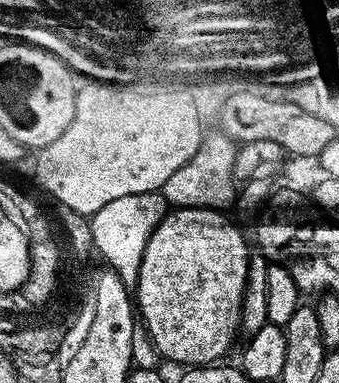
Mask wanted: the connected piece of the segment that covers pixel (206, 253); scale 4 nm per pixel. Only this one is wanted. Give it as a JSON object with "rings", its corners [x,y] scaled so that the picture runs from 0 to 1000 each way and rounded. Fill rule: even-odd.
{"rings":[[[531,540],[493,556],[469,577],[469,587],[445,619],[437,621],[422,679],[413,681],[407,742],[401,747],[401,812],[428,851],[434,872],[442,877],[445,893],[454,896],[460,916],[481,940],[504,937],[513,948],[549,948],[537,953],[640,950],[652,940],[643,935],[687,901],[690,872],[705,872],[714,838],[714,778],[726,762],[726,715],[732,713],[743,655],[740,648],[726,648],[726,624],[702,606],[699,587],[676,582],[655,559],[652,548],[625,540]]]}

